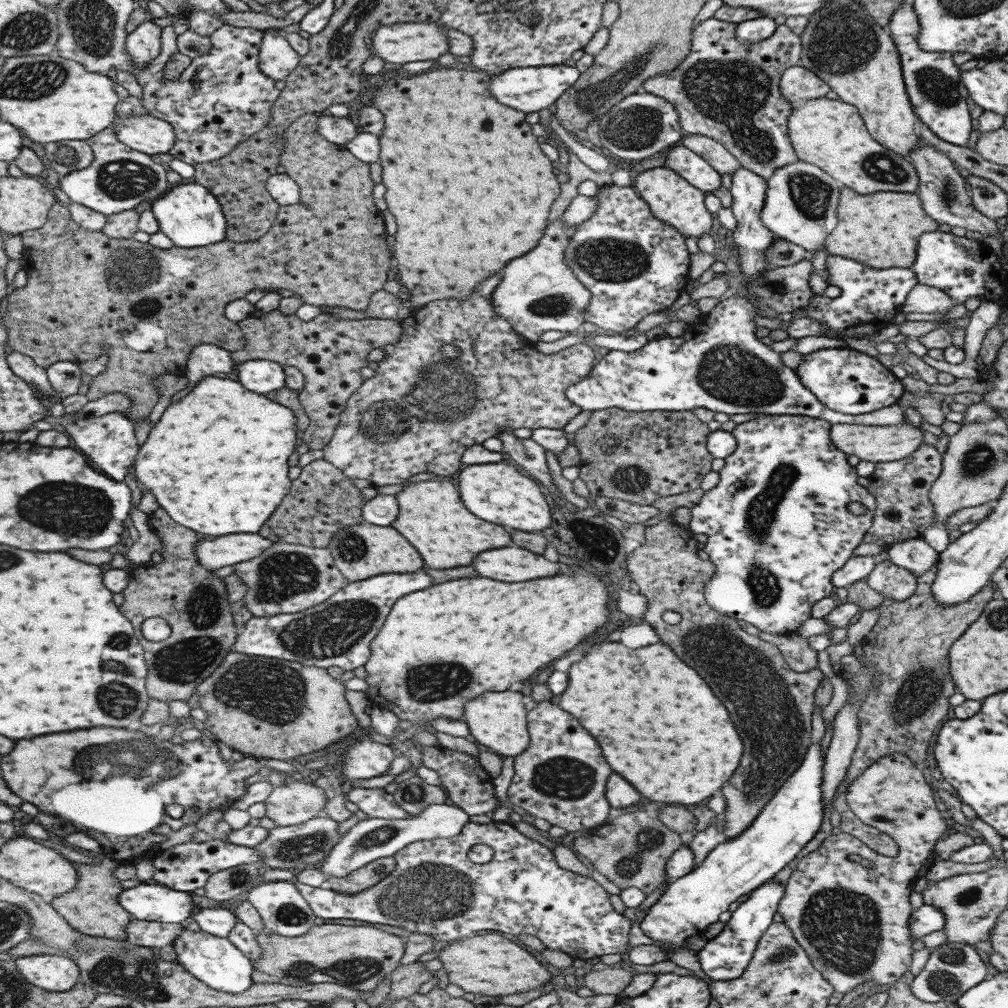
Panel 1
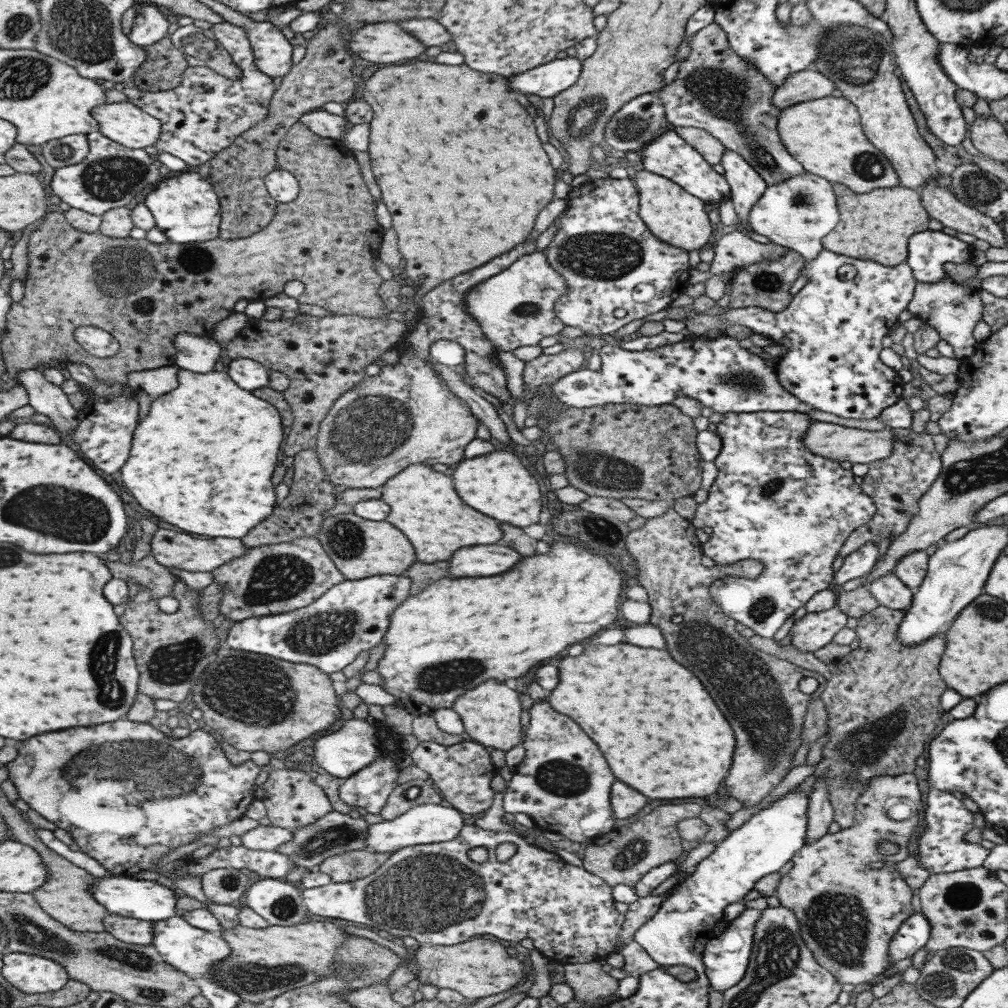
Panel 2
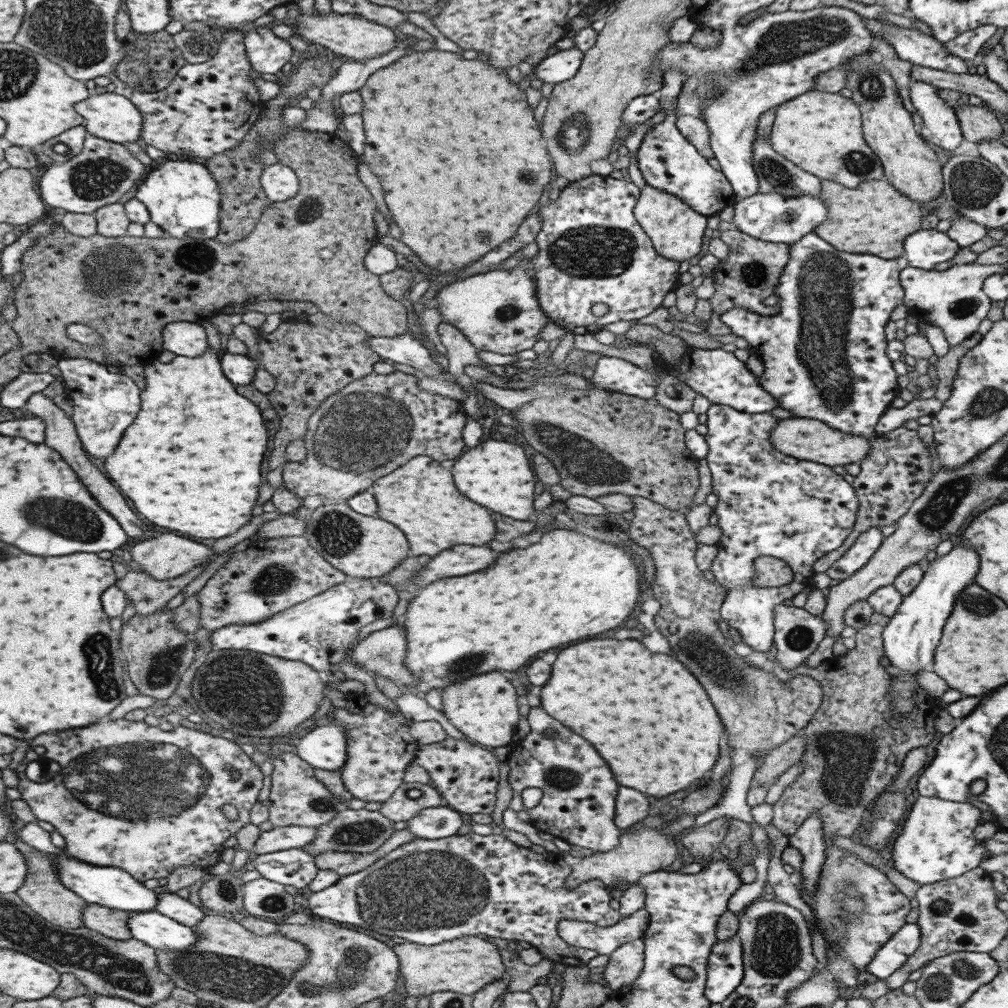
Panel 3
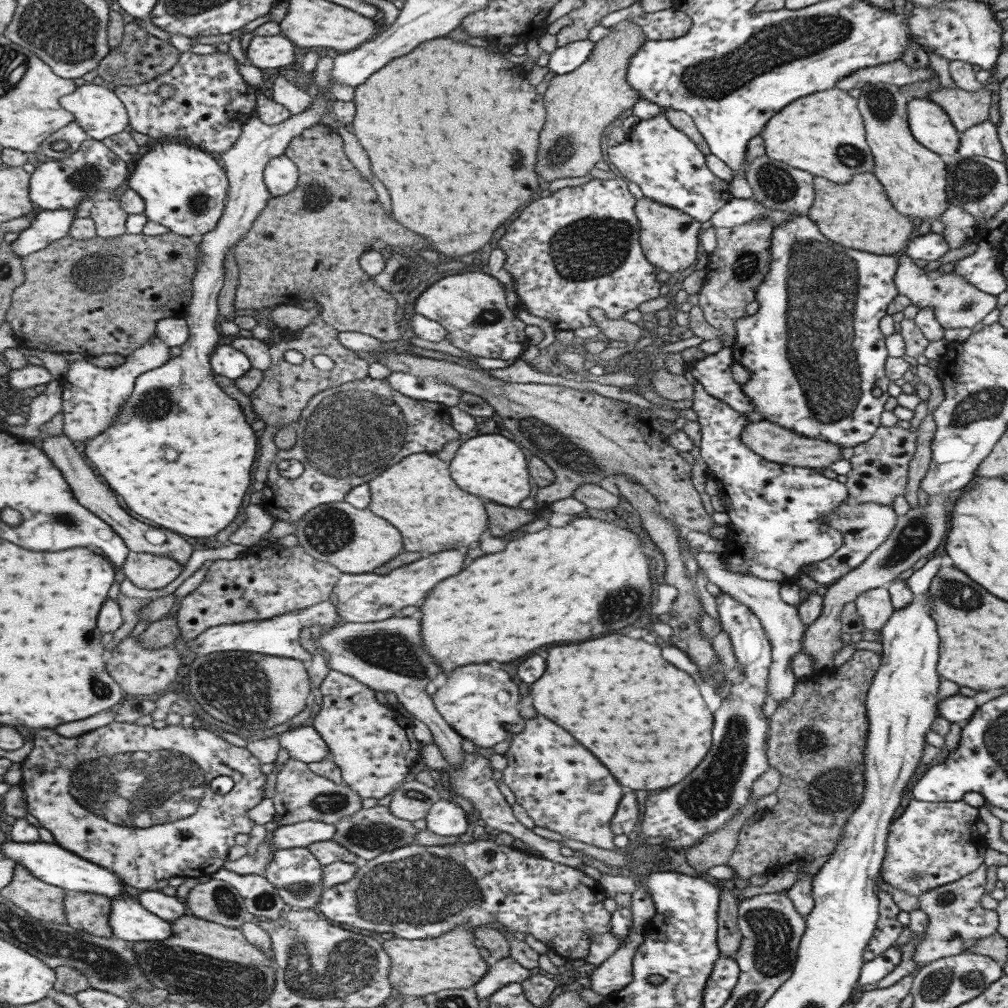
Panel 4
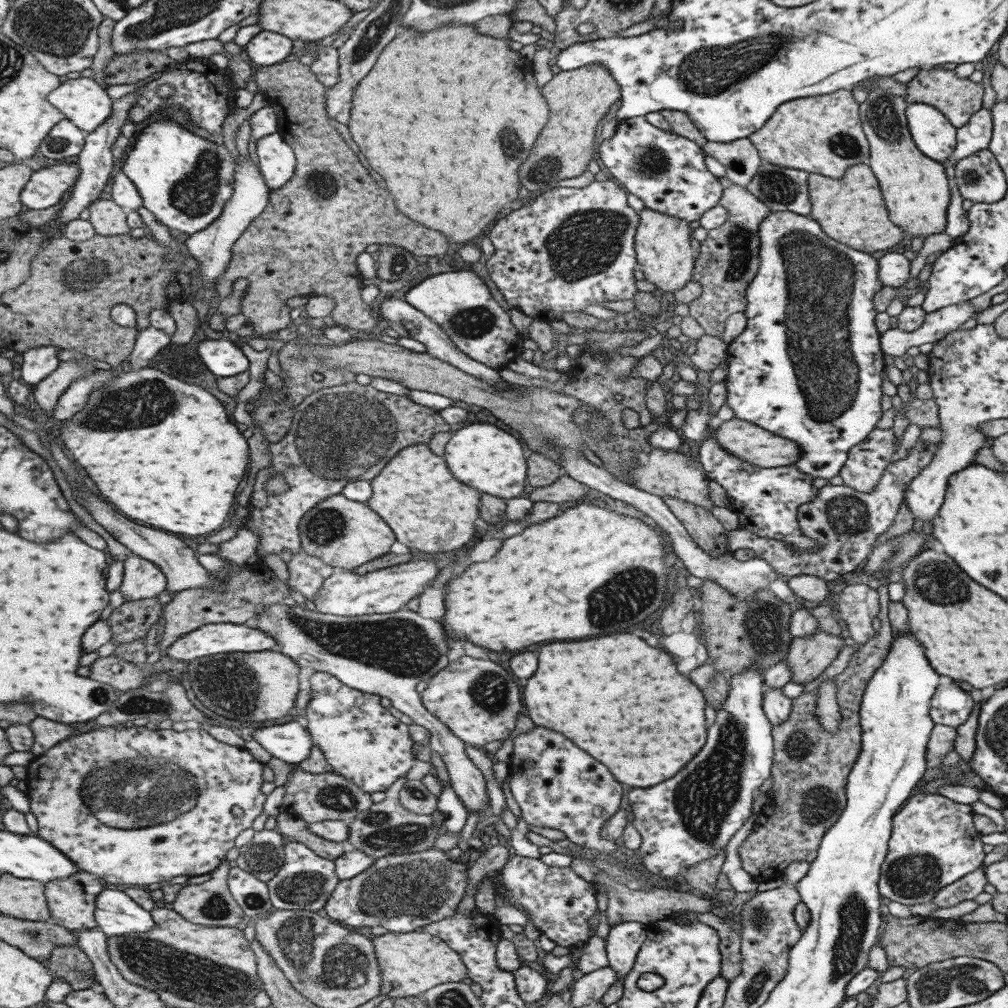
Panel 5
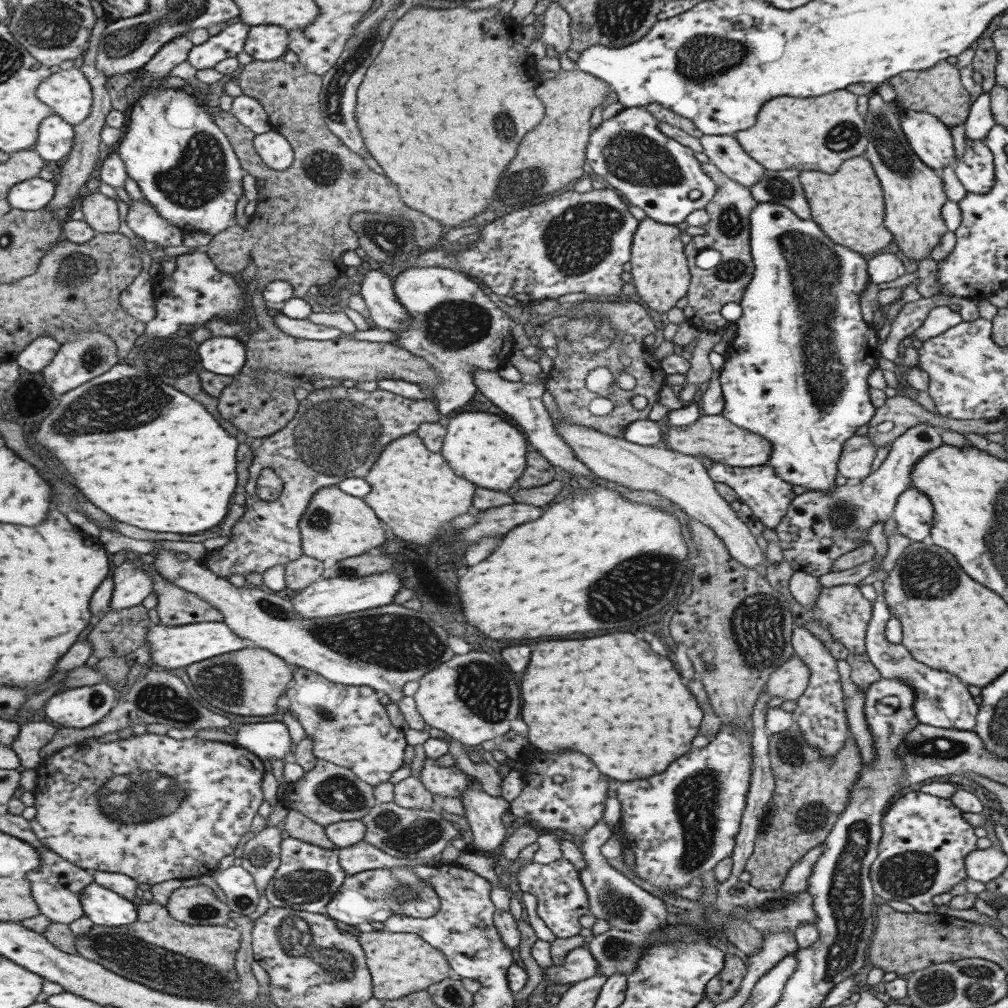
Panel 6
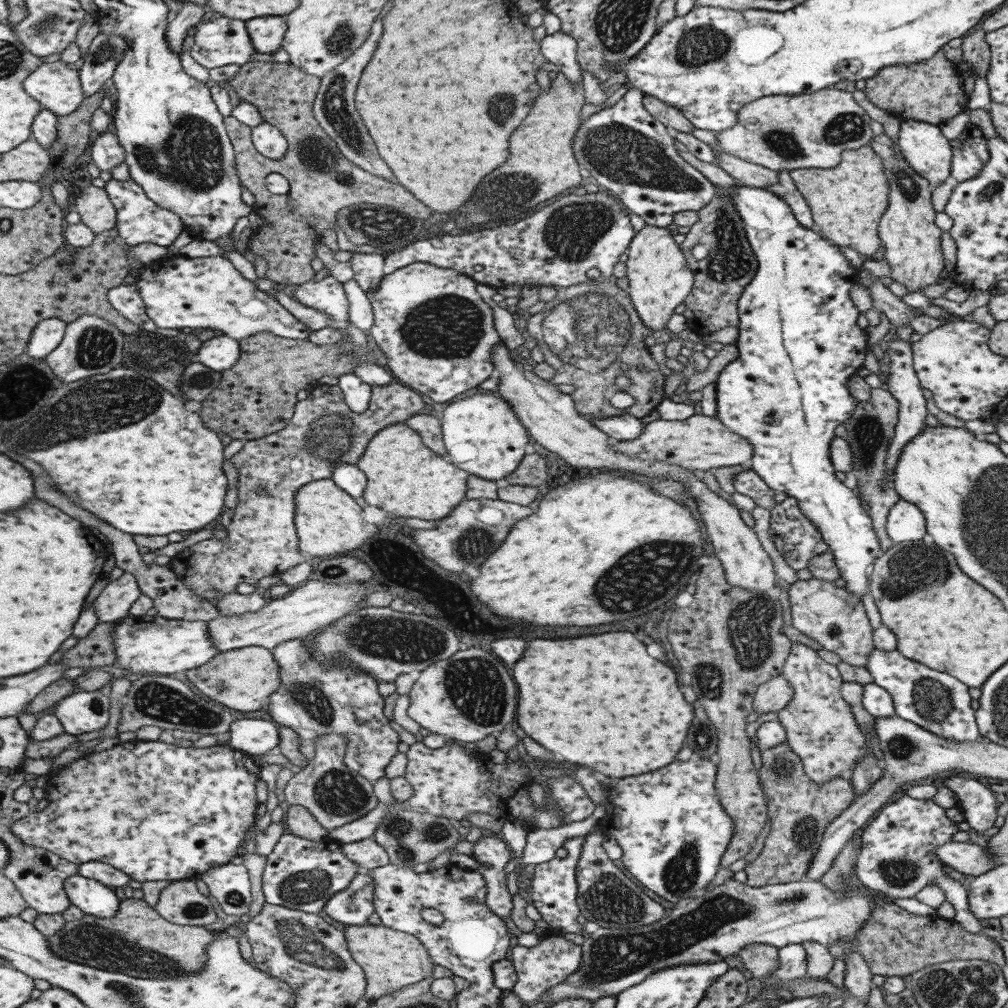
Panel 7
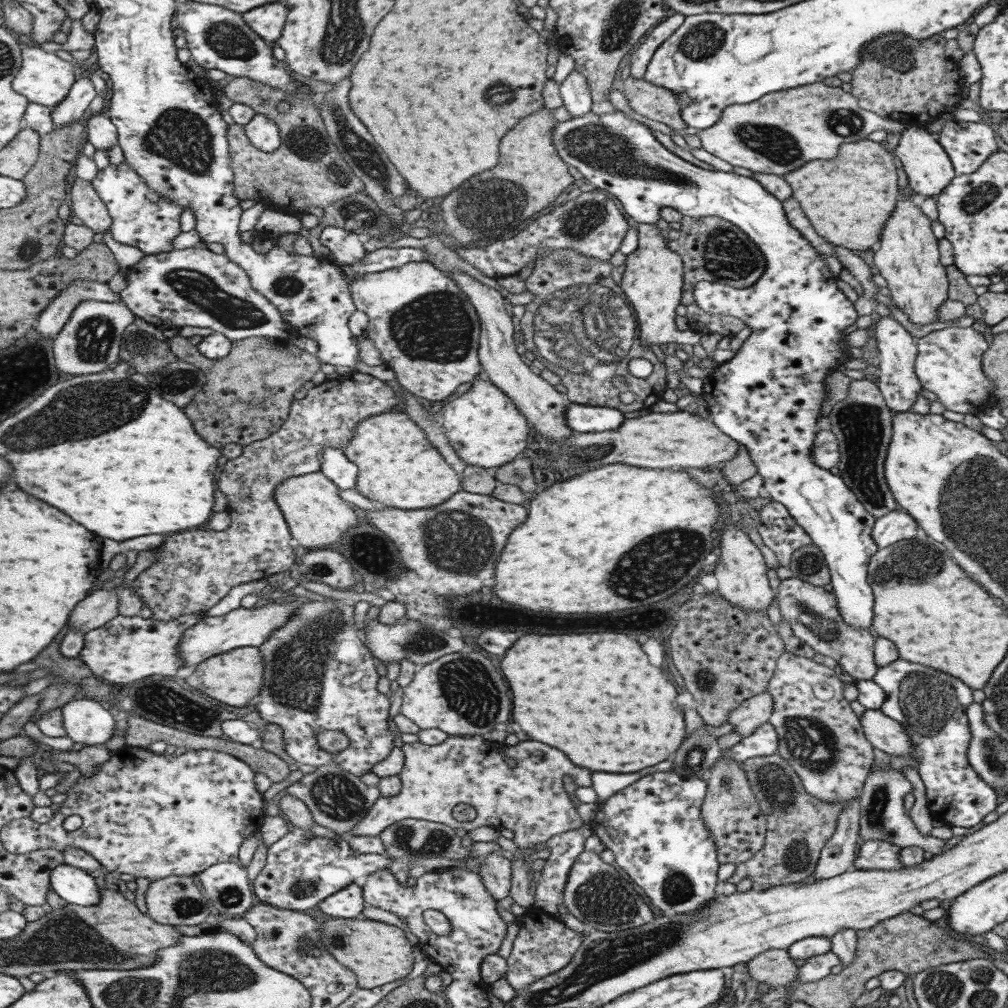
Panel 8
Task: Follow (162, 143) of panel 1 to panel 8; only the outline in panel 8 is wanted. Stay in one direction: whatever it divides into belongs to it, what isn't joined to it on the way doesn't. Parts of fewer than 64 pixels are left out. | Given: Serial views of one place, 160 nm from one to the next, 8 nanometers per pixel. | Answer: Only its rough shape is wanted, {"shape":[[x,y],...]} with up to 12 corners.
{"shape":[[35,45],[13,88],[55,108],[77,82],[73,61]]}

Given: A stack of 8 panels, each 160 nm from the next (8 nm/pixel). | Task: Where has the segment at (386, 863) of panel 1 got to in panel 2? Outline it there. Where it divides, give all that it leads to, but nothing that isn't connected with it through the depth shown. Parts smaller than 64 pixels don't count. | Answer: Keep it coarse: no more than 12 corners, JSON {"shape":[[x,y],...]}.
{"shape":[[359,849],[324,858],[330,882],[371,874],[389,855]]}

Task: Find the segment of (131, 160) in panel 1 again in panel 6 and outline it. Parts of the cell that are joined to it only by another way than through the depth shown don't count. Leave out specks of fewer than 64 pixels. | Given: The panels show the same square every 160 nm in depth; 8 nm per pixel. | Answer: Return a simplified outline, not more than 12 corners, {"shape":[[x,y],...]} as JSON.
{"shape":[[35,177],[8,194],[12,208],[39,211],[49,205],[57,180]]}

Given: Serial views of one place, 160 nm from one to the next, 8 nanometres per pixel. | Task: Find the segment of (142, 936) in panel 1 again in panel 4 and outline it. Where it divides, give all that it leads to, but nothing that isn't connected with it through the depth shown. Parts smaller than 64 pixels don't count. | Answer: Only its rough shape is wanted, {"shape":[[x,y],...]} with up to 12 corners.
{"shape":[[67,892],[63,907],[71,927],[112,937],[109,897]]}

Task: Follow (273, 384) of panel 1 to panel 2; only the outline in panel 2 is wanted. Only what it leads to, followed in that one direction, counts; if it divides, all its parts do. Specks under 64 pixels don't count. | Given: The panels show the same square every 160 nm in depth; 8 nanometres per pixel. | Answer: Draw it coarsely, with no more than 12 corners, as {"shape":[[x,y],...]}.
{"shape":[[231,359],[224,370],[243,390],[267,387],[269,369]]}

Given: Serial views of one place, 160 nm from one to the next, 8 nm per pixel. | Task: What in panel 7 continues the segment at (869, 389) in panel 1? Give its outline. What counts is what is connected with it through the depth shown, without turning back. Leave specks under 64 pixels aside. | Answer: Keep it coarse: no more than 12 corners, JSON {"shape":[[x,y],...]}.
{"shape":[[764,188],[714,416],[861,597],[882,550],[835,478],[858,271]]}

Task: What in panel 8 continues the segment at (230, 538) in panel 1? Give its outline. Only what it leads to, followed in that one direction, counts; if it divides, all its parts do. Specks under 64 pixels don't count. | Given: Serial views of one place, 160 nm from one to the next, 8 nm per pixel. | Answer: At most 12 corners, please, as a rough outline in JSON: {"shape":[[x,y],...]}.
{"shape":[[95,590],[69,618],[91,632],[117,616],[114,590]]}

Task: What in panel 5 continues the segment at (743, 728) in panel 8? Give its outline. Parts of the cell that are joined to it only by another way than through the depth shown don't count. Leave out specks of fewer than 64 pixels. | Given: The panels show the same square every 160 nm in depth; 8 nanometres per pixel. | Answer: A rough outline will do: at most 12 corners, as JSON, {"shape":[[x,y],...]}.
{"shape":[[822,630],[793,638],[790,681],[815,680],[843,648]]}

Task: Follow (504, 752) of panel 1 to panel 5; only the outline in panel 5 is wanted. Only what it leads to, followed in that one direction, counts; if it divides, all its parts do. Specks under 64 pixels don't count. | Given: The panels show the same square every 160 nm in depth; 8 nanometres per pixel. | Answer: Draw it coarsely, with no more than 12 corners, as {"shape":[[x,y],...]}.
{"shape":[[461,656],[430,676],[425,711],[476,747],[507,739],[519,686]]}

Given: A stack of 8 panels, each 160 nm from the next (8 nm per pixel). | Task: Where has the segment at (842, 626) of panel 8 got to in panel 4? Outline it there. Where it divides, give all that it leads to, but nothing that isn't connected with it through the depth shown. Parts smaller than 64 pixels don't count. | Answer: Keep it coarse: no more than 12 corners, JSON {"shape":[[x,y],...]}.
{"shape":[[885,586],[853,604],[864,630],[879,631],[894,611]]}

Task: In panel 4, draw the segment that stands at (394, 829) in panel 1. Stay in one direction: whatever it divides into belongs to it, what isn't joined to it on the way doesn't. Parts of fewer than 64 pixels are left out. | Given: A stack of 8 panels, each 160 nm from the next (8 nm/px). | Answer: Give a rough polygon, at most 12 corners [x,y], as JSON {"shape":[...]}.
{"shape":[[440,798],[424,821],[437,836],[468,830],[466,812],[455,801]]}

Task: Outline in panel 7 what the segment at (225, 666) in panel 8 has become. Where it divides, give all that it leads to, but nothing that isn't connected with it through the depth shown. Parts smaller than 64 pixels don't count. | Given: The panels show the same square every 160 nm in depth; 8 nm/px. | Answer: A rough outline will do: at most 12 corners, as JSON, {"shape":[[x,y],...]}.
{"shape":[[269,649],[217,652],[185,671],[214,702],[248,713],[279,686]]}

